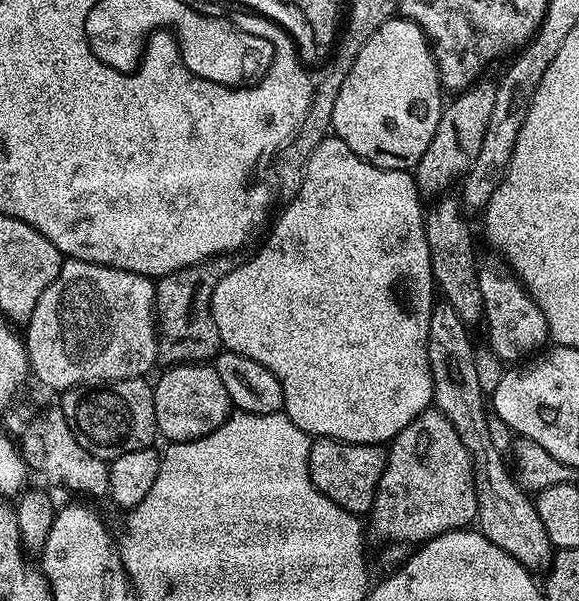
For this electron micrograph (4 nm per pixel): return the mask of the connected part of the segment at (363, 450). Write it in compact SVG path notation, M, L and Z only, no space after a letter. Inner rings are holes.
M315 438L311 443L309 464L311 483L333 504L345 508L349 513L363 516L368 513L375 499L381 476L387 467L387 451L382 445L343 442L339 438Z

